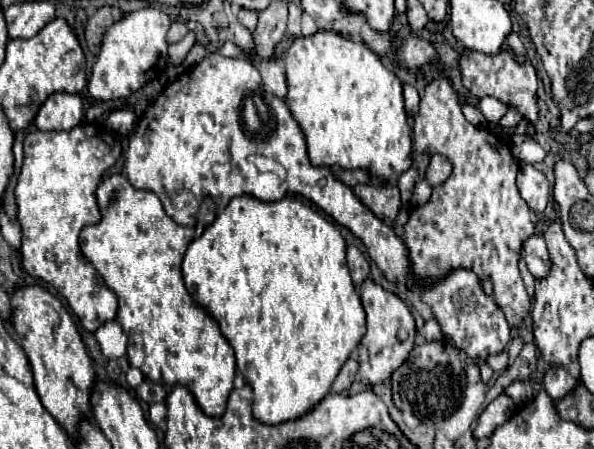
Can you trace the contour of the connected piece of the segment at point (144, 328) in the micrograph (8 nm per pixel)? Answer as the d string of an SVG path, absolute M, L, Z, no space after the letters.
M119 173L99 183L97 205L101 221L83 227L79 245L85 259L117 295L117 321L129 337L129 363L153 383L187 387L205 415L223 415L229 391L233 389L235 355L217 323L191 301L183 283L181 263L189 243L195 239L195 229L175 223L163 211L153 191L135 189Z

